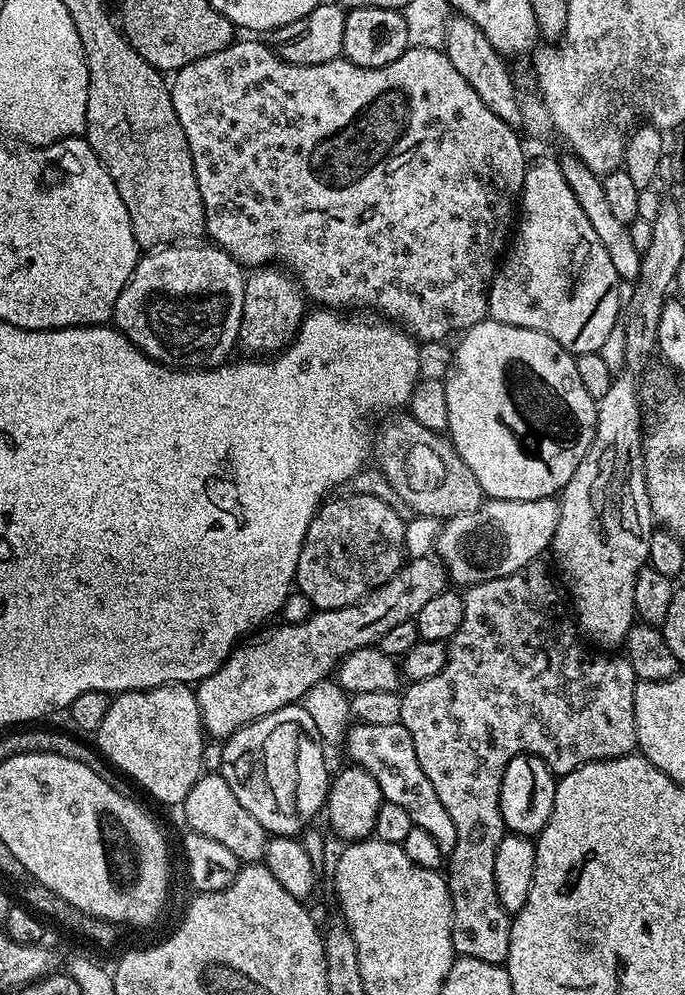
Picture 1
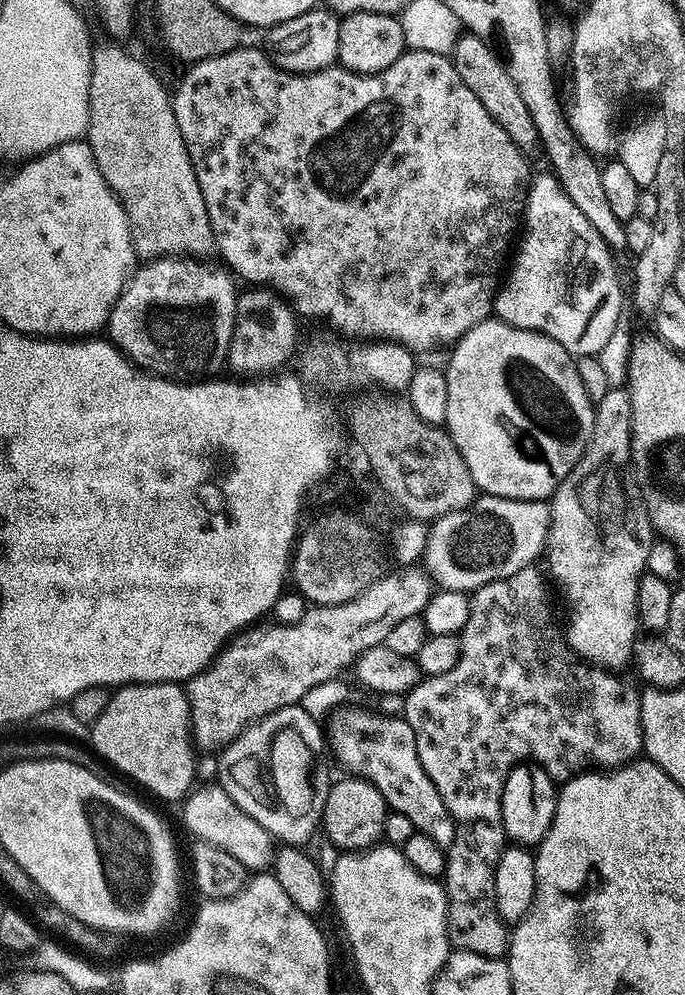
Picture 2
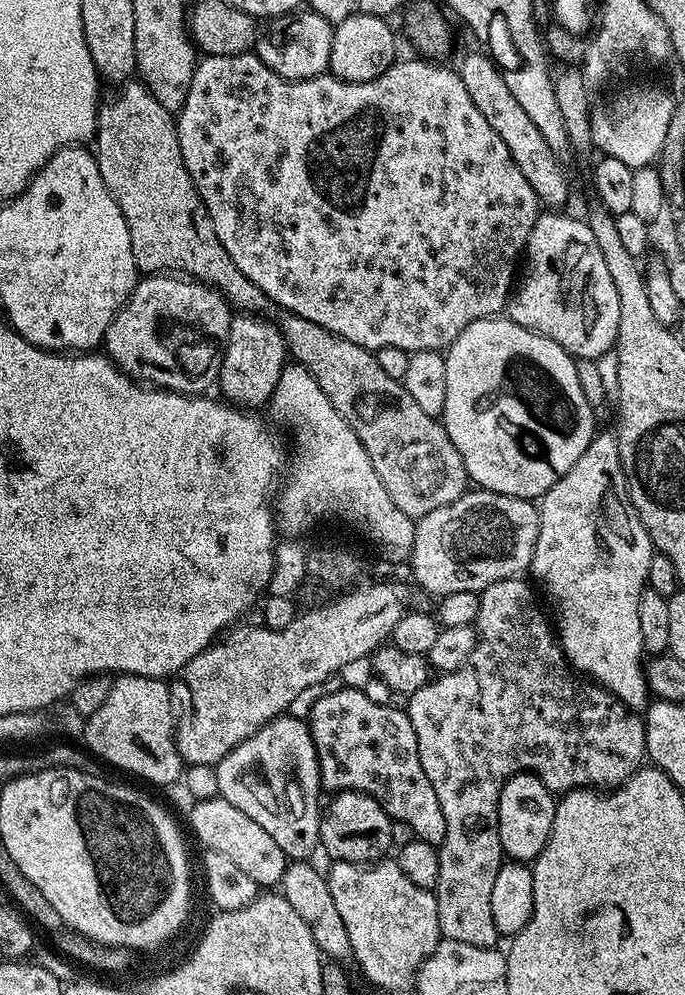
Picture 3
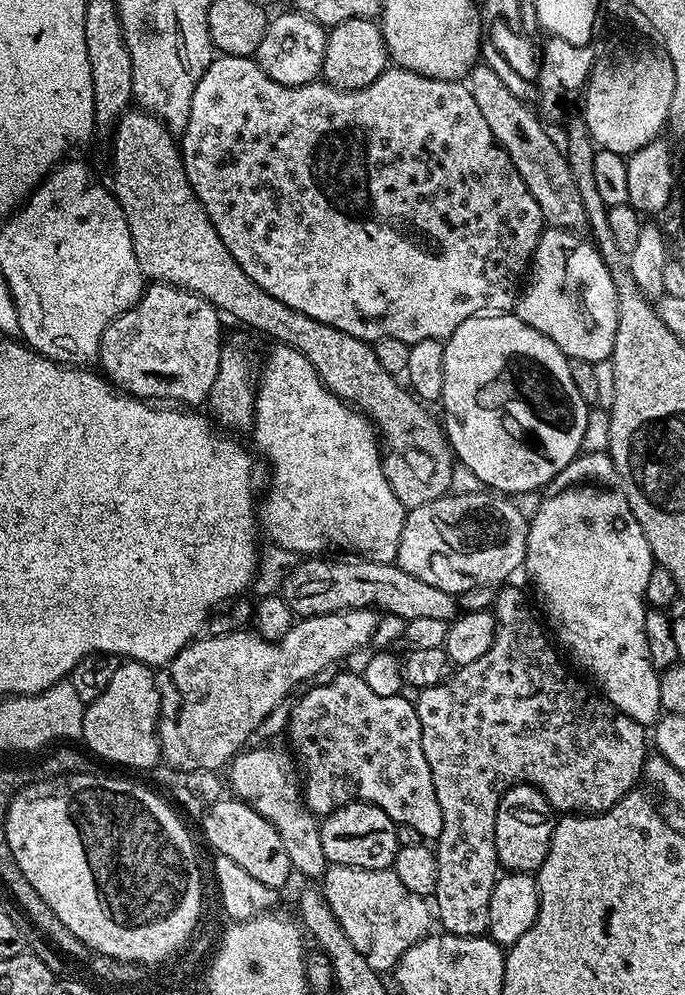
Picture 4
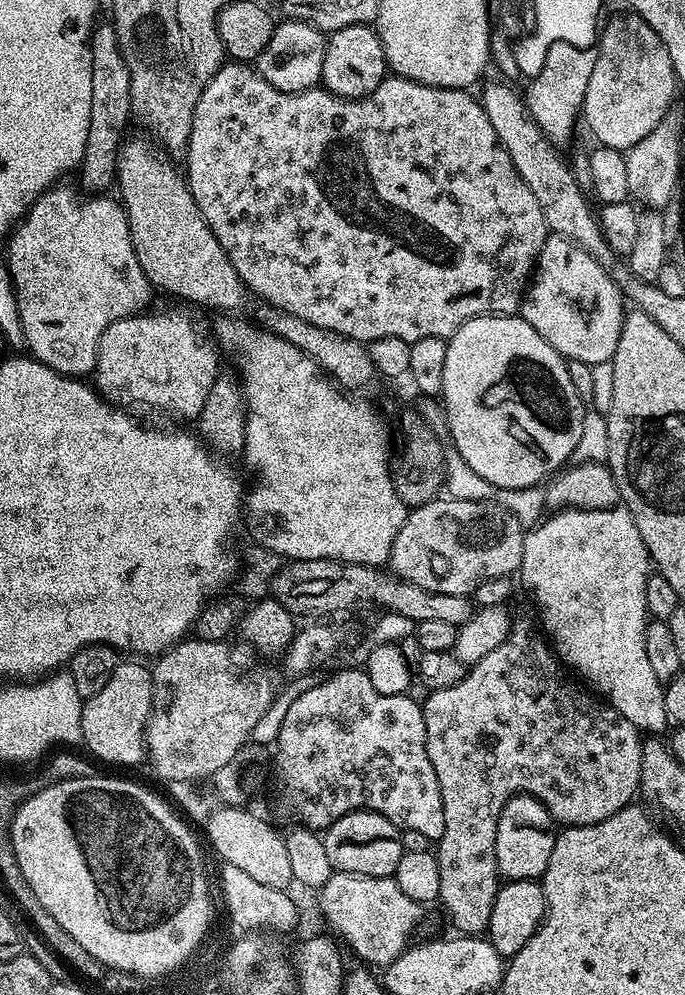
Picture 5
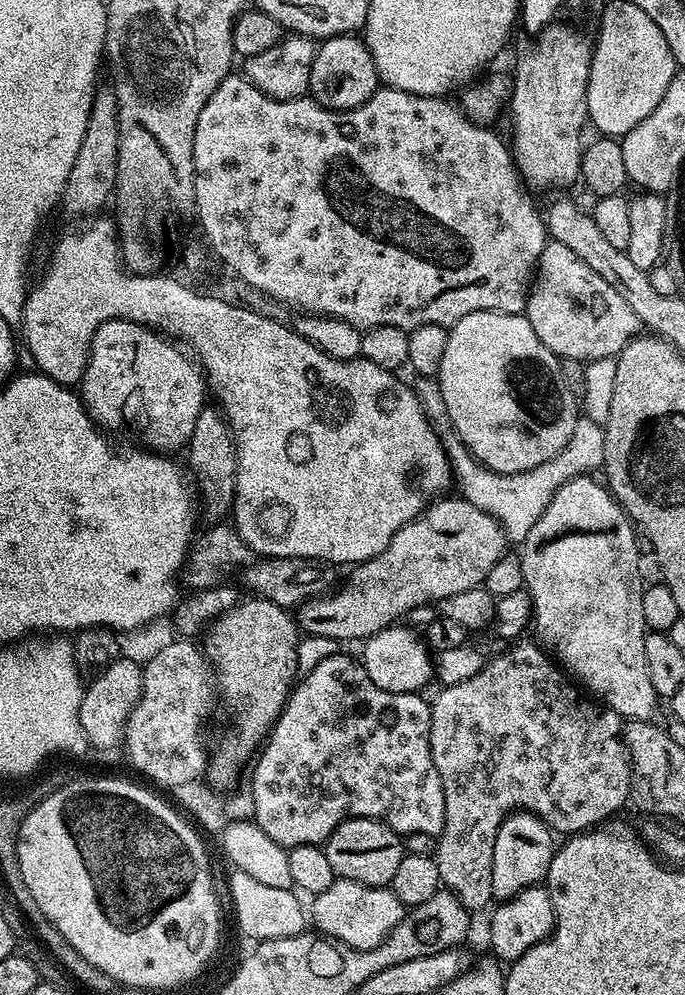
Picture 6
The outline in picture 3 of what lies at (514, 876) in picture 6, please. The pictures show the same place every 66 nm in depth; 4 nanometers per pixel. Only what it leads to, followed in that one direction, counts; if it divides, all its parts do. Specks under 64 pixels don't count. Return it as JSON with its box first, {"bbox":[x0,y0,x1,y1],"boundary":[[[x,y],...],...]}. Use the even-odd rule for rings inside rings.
{"bbox":[498,772,556,862],"boundary":[[[520,772],[502,786],[498,802],[498,838],[505,857],[512,862],[534,862],[550,838],[556,813],[556,800],[547,786],[533,774]]]}

